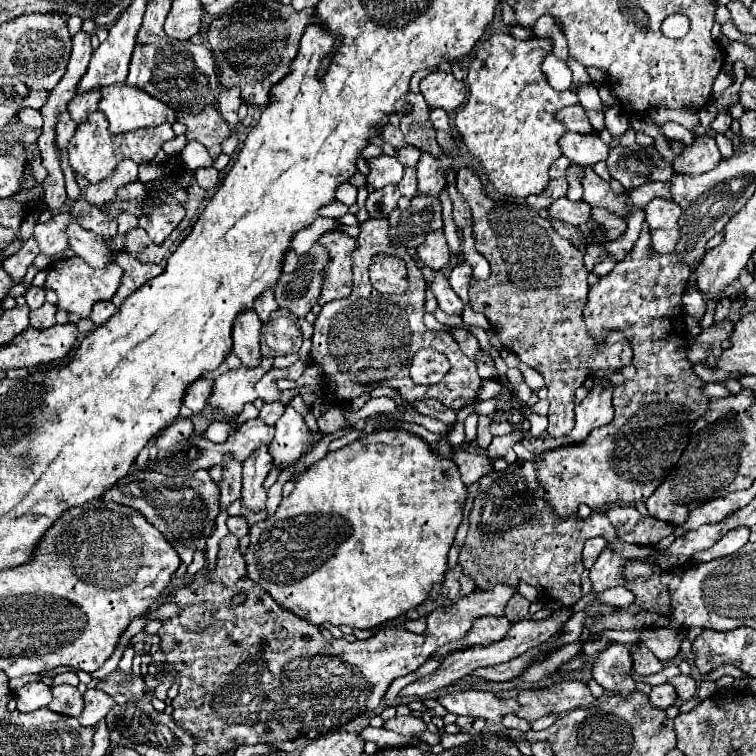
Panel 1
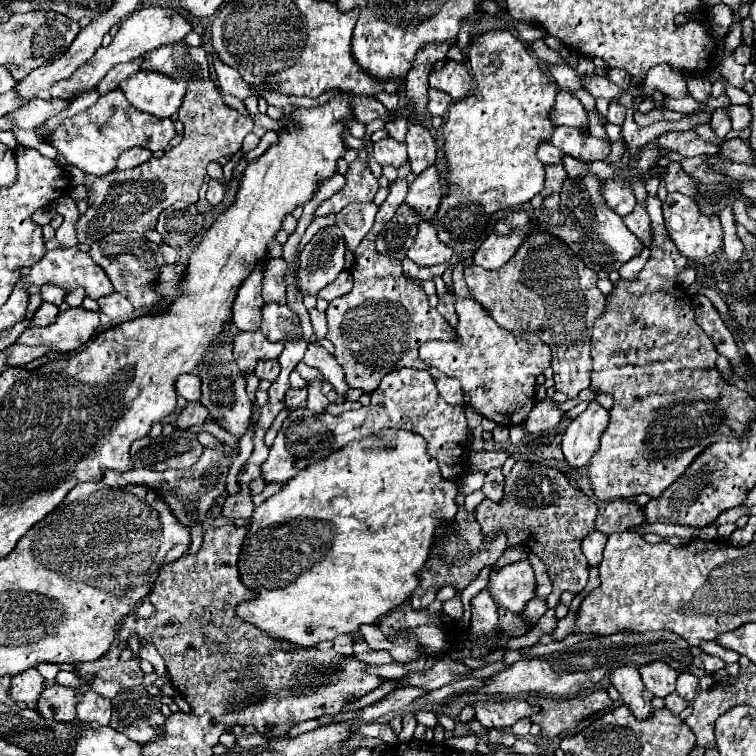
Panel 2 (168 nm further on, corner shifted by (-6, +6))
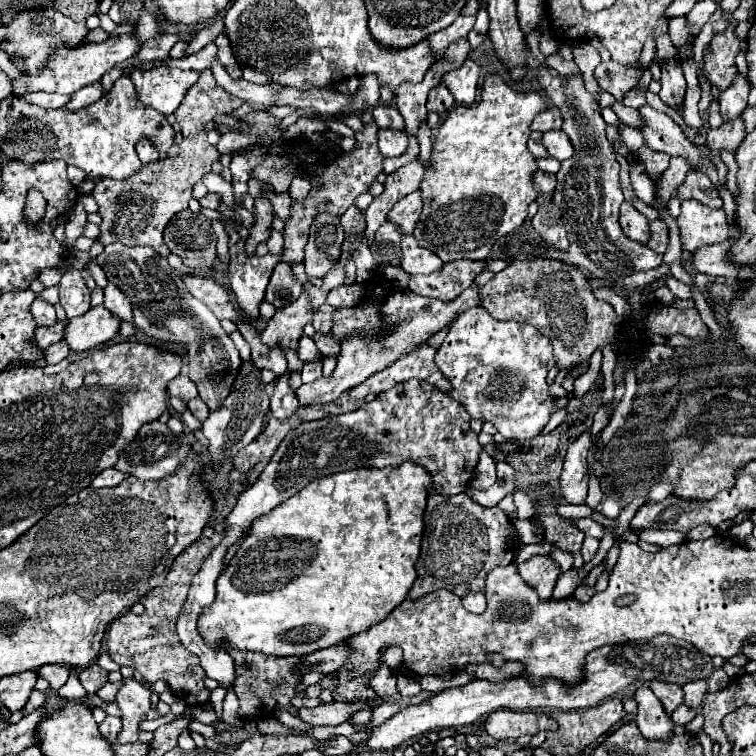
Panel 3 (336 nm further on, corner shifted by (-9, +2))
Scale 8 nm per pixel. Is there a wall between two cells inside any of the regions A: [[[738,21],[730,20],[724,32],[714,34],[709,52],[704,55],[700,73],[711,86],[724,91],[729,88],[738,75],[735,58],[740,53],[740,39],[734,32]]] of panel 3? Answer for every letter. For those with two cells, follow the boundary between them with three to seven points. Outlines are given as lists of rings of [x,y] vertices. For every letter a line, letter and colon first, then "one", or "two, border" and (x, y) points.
A: one

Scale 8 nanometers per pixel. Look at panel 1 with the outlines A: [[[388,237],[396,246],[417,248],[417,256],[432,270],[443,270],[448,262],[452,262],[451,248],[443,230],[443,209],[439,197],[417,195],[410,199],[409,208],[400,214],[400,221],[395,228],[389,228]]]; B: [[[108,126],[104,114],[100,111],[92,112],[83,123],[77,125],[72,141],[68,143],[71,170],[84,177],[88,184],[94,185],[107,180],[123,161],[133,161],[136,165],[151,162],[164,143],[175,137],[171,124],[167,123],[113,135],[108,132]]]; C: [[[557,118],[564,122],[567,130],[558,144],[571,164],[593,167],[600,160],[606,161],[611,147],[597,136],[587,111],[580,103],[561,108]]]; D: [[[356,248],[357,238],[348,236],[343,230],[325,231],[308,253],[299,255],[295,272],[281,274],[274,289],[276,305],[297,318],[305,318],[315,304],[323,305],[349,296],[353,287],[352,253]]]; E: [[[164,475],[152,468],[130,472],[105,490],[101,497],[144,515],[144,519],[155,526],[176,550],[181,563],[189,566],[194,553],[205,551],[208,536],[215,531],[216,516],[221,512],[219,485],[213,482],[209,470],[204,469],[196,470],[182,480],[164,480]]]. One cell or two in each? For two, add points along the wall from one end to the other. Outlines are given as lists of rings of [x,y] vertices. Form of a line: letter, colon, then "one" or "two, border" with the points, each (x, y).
A: two, border (442, 229), (432, 231), (416, 247)
B: one
C: two, border (567, 131), (577, 131), (580, 133), (594, 132)
D: two, border (317, 243), (326, 250), (328, 257), (326, 265), (322, 270), (318, 302)
E: one

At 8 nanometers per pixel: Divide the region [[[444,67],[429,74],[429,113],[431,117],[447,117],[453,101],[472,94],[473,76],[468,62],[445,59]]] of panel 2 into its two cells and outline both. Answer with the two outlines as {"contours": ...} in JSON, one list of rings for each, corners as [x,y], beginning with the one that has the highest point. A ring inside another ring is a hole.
{"contours":[[[[445,59],[445,63],[441,70],[429,74],[429,88],[445,92],[453,101],[462,100],[472,94],[474,81],[468,62]]],[[[429,88],[429,113],[431,117],[441,116],[447,117],[450,105],[453,104],[451,96],[436,89]]]]}

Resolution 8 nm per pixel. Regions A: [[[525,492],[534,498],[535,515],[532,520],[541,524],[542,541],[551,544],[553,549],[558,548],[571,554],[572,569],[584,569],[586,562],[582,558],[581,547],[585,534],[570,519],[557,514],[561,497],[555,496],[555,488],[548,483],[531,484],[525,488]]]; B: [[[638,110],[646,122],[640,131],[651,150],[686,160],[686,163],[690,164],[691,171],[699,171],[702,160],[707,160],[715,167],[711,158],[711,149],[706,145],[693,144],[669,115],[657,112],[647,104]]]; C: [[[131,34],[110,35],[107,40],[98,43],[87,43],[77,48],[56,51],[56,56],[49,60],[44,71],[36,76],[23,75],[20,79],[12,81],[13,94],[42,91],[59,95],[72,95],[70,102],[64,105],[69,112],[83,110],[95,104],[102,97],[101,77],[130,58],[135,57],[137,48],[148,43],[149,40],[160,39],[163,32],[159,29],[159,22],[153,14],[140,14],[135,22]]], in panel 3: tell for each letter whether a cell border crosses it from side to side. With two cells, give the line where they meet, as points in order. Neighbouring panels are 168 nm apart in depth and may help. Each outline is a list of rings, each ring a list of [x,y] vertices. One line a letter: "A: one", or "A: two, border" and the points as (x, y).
A: one
B: one
C: two, border (99, 82), (97, 81), (82, 87), (72, 95)

